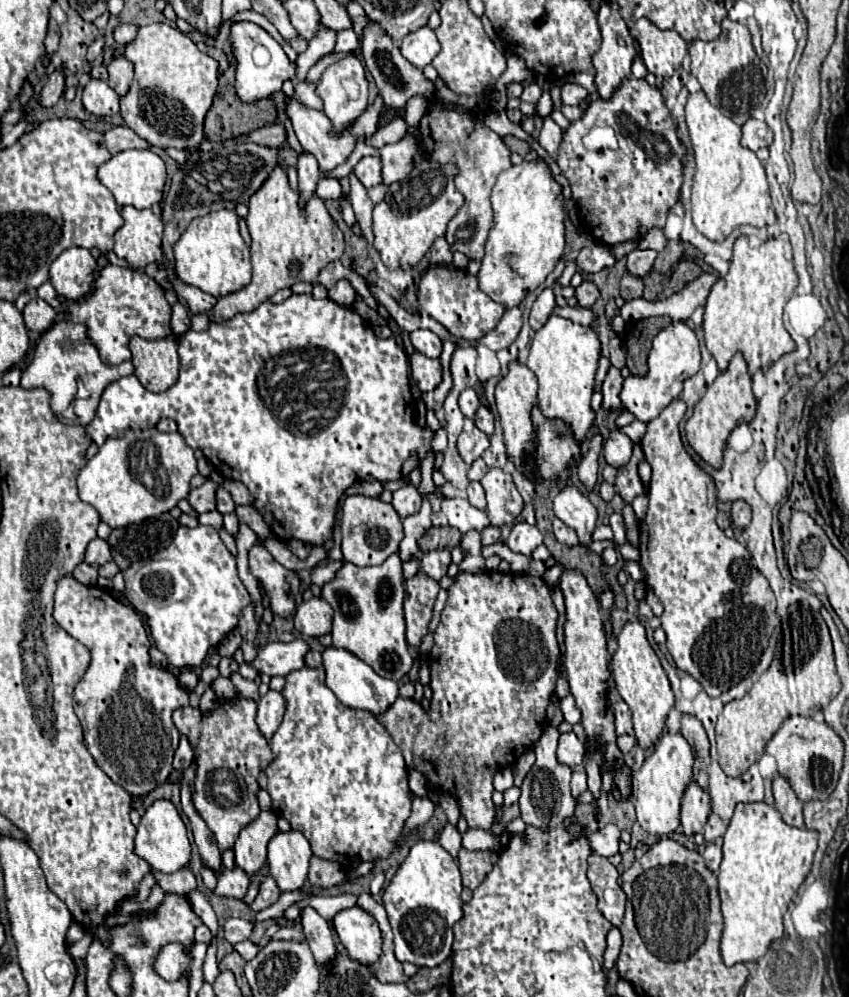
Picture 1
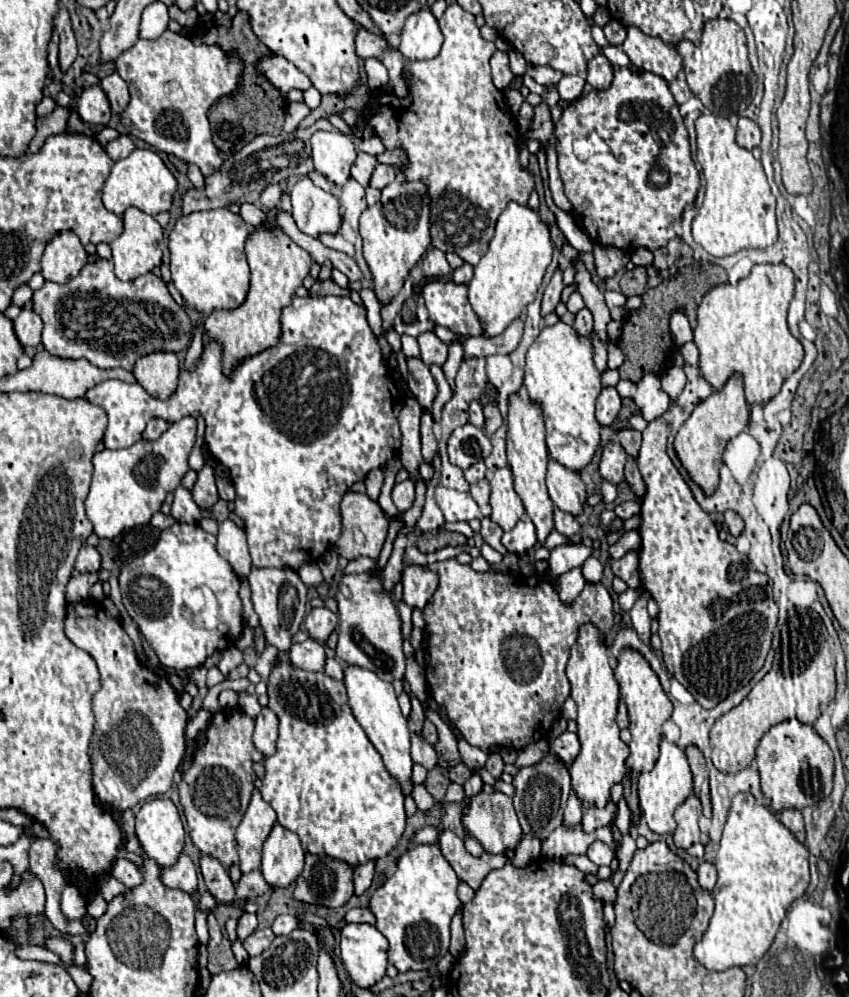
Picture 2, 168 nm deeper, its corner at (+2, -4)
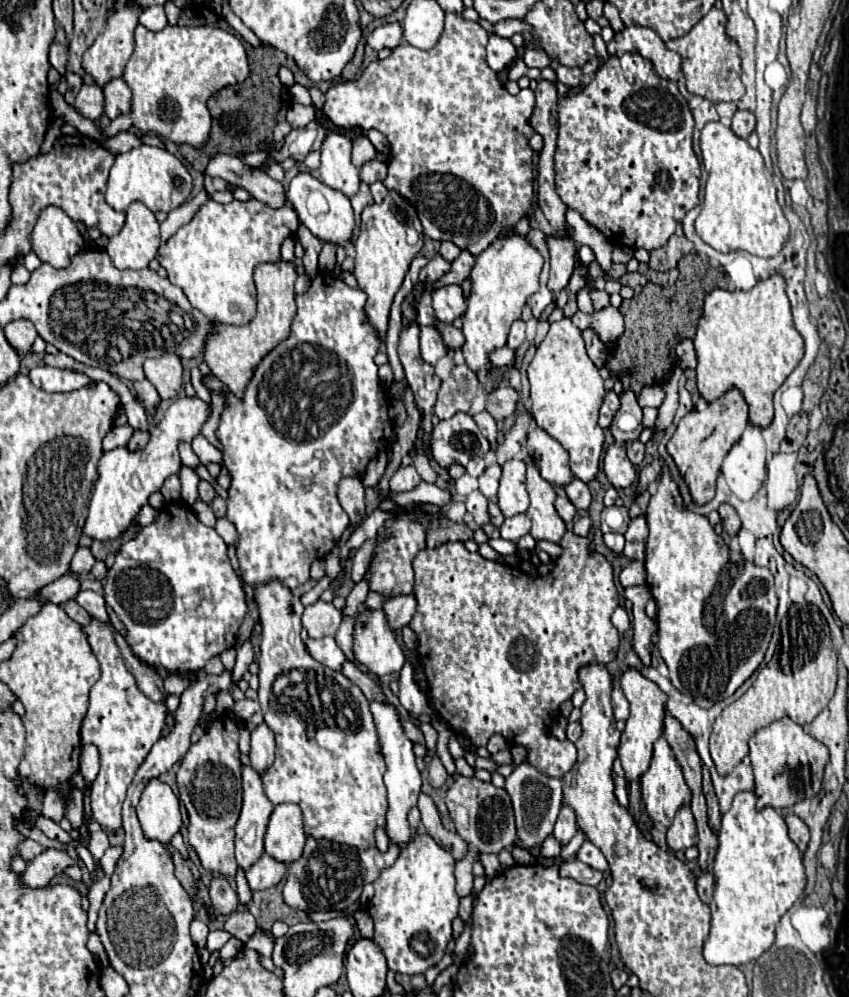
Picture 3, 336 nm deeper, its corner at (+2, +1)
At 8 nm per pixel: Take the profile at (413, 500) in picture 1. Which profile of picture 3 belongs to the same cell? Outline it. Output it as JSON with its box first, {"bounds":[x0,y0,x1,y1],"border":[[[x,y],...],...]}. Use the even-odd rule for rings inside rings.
{"bounds":[390,466,420,492],"border":[[[400,466],[394,476],[390,478],[390,490],[392,492],[408,492],[420,484],[420,476],[416,474],[414,466]]]}

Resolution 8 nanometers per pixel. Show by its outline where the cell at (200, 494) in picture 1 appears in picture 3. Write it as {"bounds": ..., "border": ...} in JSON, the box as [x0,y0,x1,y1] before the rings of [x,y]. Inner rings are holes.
{"bounds":[198,480,216,504],"border":[[[202,480],[202,482],[200,482],[200,486],[198,486],[198,496],[200,496],[200,500],[202,500],[202,502],[210,504],[210,502],[214,500],[214,496],[216,496],[216,492],[214,492],[214,486],[212,486],[210,482]]]}

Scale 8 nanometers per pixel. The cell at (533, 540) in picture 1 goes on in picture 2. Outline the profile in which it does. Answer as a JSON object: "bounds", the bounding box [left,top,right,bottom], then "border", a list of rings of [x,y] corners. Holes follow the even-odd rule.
{"bounds":[502,517,536,553],"border":[[[528,517],[520,519],[512,531],[504,533],[502,545],[510,553],[524,553],[524,551],[532,549],[536,545],[536,527],[534,527],[534,523]]]}

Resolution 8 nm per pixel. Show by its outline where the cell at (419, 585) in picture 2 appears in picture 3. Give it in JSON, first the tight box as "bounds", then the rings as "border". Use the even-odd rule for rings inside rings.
{"bounds":[382,596,416,630],"border":[[[396,596],[386,600],[382,610],[386,614],[386,624],[392,630],[402,630],[416,612],[416,600],[412,596]]]}

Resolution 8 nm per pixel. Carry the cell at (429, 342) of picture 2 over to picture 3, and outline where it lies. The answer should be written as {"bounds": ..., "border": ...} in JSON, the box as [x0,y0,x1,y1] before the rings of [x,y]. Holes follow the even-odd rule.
{"bounds":[420,326,446,366],"border":[[[432,326],[422,328],[422,332],[420,332],[420,352],[422,352],[424,362],[428,362],[428,364],[432,364],[432,366],[434,366],[440,358],[446,356],[446,346],[444,346],[442,336],[438,334],[436,328],[432,328]]]}

